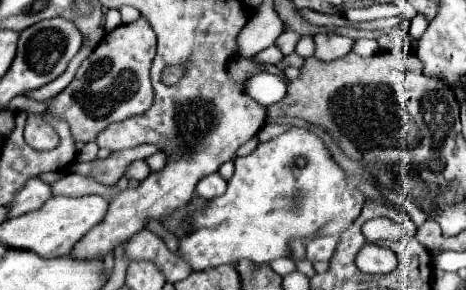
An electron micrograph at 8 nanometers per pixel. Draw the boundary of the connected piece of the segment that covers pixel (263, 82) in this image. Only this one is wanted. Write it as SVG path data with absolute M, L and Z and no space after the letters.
M258 73L248 81L248 93L262 105L272 105L286 95L286 85L280 77L270 73Z

